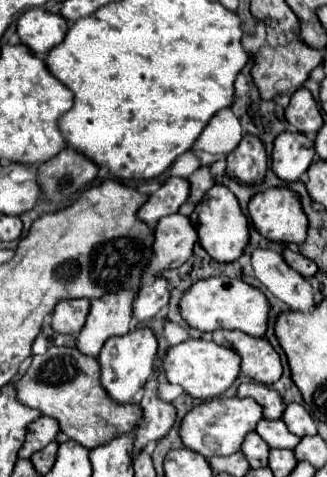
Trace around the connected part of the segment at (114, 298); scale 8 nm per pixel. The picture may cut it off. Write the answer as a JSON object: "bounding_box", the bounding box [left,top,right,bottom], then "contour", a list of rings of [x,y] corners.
{"bounding_box":[76,289,138,357],"contour":[[[124,289],[124,293],[108,293],[108,297],[94,299],[86,325],[76,337],[76,349],[84,355],[98,357],[108,337],[128,333],[136,293],[138,289]]]}

